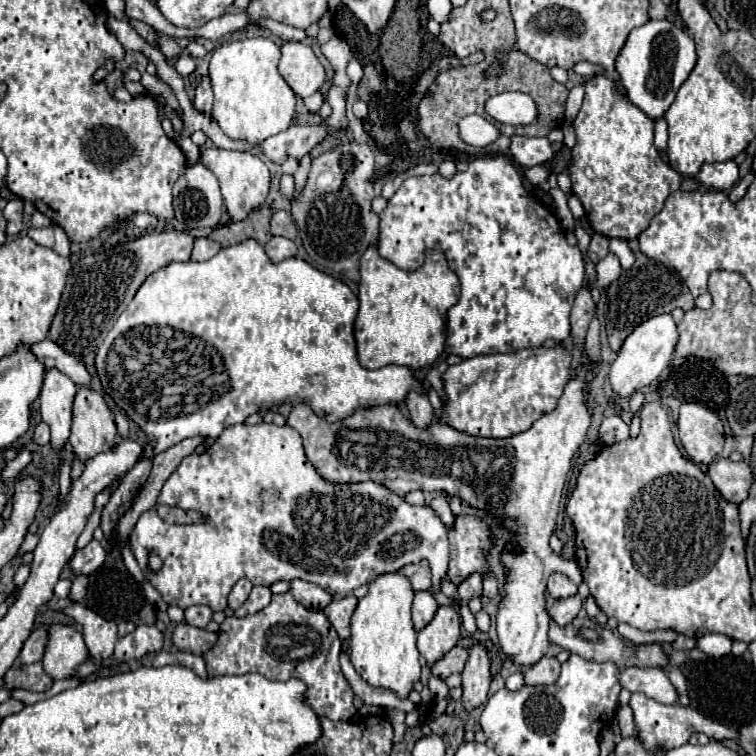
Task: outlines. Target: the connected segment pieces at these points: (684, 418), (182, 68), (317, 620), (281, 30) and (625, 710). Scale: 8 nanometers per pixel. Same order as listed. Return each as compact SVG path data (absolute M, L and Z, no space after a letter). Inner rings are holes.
M683 403L677 427L681 445L691 461L699 465L709 465L723 451L723 423L713 411L697 403Z
M181 54L179 56L179 61L175 63L175 69L177 69L183 77L191 75L196 69L194 58L187 54Z
M283 593L273 595L271 603L255 615L243 619L227 617L219 627L219 641L203 657L209 677L259 673L277 681L287 681L291 677L301 679L307 685L305 703L309 703L319 717L349 721L357 709L353 707L353 691L341 675L339 653L341 639L333 631L329 619L325 619L325 613L309 611L297 603L291 593ZM275 667L279 667L277 675L273 675Z
M267 19L259 21L257 27L269 29L273 35L277 35L277 37L283 39L283 41L305 41L305 39L307 39L305 31L301 31L301 29L297 29L297 27L283 25L283 23L277 23L277 21L271 21L271 19L269 19L269 21L267 21Z
M629 705L619 707L617 719L619 719L621 737L633 737L635 735L635 725L633 725L633 713L631 713L631 707Z

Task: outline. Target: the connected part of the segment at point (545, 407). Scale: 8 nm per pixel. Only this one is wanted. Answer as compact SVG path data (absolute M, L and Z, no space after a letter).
M537 347L537 349L521 349L517 353L495 353L495 355L477 355L471 359L461 361L459 365L451 365L445 379L445 393L449 397L447 407L443 409L443 423L451 425L457 431L477 435L477 437L511 437L521 431L527 431L533 421L537 421L543 413L549 413L555 409L557 399L563 393L563 387L571 379L569 369L571 357L563 347Z

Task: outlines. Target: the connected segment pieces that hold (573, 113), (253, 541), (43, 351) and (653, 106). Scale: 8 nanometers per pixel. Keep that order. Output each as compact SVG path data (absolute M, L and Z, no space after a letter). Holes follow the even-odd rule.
M579 83L579 85L575 85L571 91L569 91L569 97L567 97L567 111L565 111L565 117L567 117L567 123L571 123L575 117L577 117L577 113L579 113L579 109L581 109L581 101L583 101L583 83Z
M259 423L229 427L205 453L191 453L179 463L173 475L165 481L159 493L159 503L185 511L197 509L211 519L209 523L197 525L169 525L155 509L149 509L141 513L131 531L129 545L141 571L145 571L145 579L169 605L181 609L207 605L213 611L225 611L227 595L241 577L247 577L253 585L303 579L329 591L333 599L343 599L347 595L361 599L367 595L369 583L377 579L377 575L399 571L401 567L423 559L431 569L431 593L441 591L441 581L447 573L447 527L431 507L413 507L397 493L373 481L337 485L321 479L303 453L301 435L287 425L277 427ZM149 553L161 557L161 571L155 573L149 569Z
M49 337L39 341L39 343L35 343L35 345L31 345L29 351L33 351L33 355L37 355L37 359L45 365L45 369L59 369L65 375L69 375L75 385L89 385L91 377L87 373L85 365L77 357L65 353Z
M647 21L629 33L623 51L617 57L617 73L627 89L627 97L651 119L663 117L675 99L677 89L689 77L697 63L695 41L669 21Z

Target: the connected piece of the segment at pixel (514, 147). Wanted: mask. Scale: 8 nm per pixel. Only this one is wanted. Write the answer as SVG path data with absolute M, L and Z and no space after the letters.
M560 128L551 131L551 135L547 137L523 137L523 135L513 135L509 151L515 163L523 165L523 167L535 167L535 165L543 165L545 161L549 161L553 157L552 143L562 140L564 135Z

